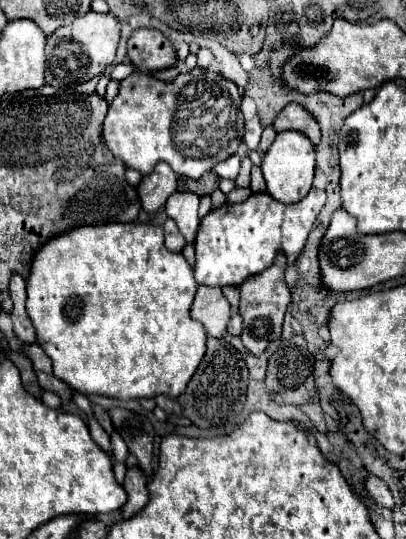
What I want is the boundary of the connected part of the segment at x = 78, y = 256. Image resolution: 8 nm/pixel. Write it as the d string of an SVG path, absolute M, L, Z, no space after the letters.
M108 223L108 225L84 225L78 229L70 229L66 233L60 233L46 241L44 245L38 247L38 251L32 257L32 269L26 279L26 309L28 315L36 327L36 339L38 345L48 353L52 359L52 371L54 377L60 381L72 385L74 391L80 391L84 395L88 393L98 393L106 397L116 397L116 399L140 399L140 397L156 397L156 395L168 395L172 399L180 397L194 375L198 363L204 357L206 349L206 331L200 323L190 319L190 305L194 301L196 293L196 281L192 267L180 253L172 253L164 247L164 231L160 225L150 225L150 223Z

